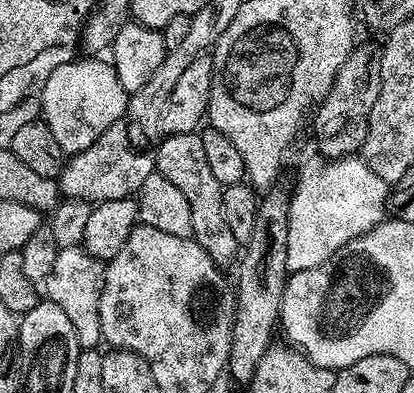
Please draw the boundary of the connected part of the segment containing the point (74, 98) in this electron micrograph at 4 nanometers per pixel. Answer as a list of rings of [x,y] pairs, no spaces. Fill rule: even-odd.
[[[77,57],[66,65],[58,65],[50,77],[46,77],[38,96],[41,99],[42,122],[54,133],[65,156],[77,155],[90,149],[128,107],[130,92],[122,89],[111,62],[104,57]]]

